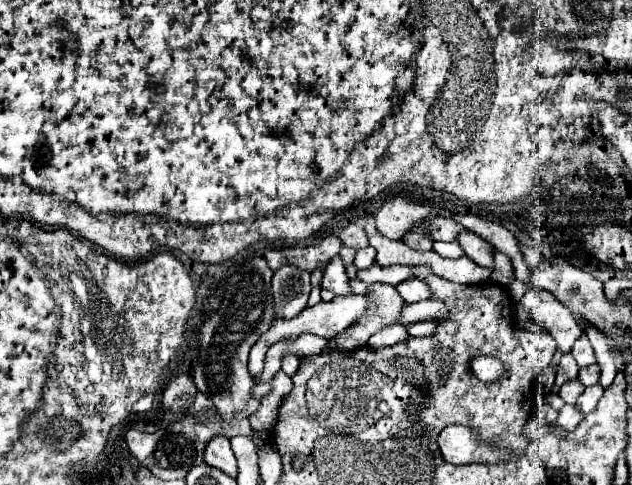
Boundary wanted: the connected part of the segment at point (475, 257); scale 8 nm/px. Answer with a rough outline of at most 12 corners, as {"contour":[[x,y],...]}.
{"contour":[[476,233],[458,235],[466,257],[494,267],[492,247]]}

